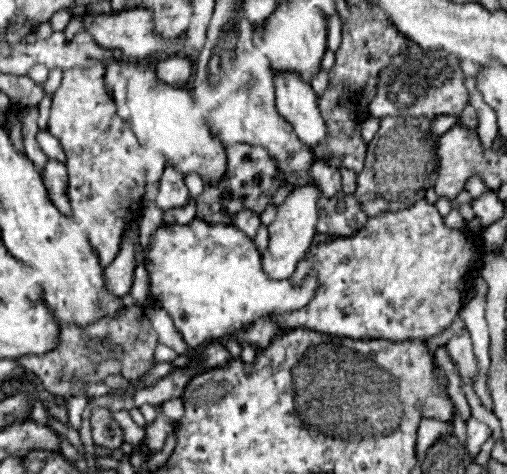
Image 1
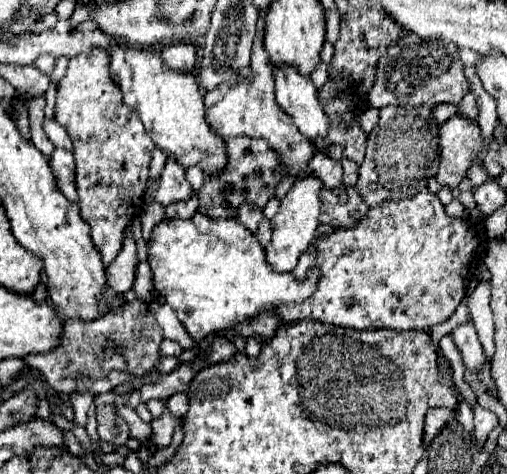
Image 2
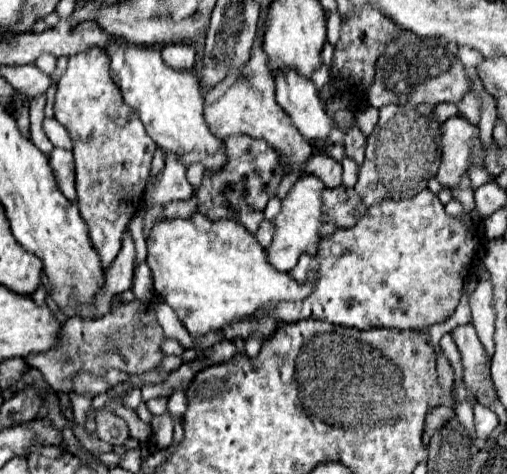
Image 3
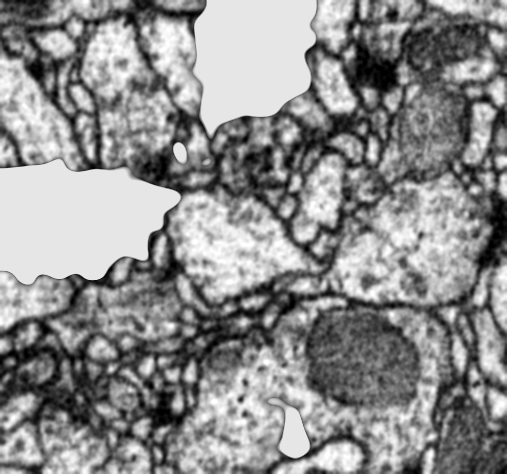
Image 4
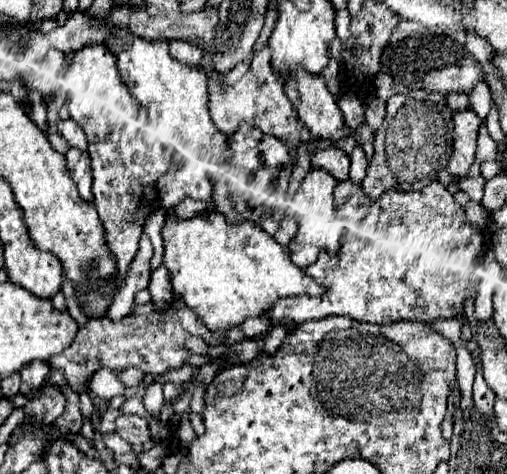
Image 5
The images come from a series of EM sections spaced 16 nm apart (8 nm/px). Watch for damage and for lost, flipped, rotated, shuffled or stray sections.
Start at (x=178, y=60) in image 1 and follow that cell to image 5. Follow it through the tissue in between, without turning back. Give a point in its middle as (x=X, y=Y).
(x=189, y=53)

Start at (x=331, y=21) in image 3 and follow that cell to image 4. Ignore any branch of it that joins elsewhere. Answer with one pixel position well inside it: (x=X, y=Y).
(x=365, y=0)

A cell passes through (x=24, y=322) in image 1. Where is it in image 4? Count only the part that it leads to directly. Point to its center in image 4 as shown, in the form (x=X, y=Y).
(x=14, y=287)

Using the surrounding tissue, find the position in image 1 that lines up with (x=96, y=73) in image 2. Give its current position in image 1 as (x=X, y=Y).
(x=90, y=85)

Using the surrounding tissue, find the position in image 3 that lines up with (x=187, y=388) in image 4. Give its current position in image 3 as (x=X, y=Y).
(x=174, y=418)

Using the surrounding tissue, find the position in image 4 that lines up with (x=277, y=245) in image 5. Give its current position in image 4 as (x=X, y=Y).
(x=278, y=221)

